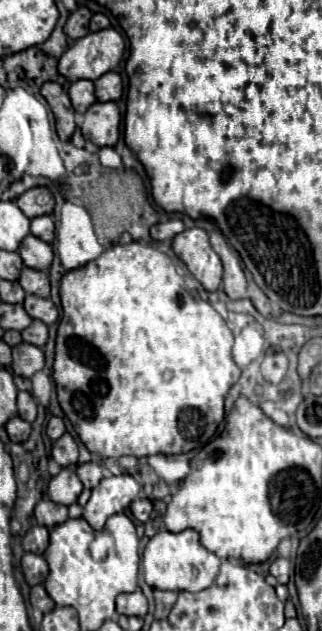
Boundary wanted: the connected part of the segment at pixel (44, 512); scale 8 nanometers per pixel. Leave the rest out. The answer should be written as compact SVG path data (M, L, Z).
M42 499L34 509L34 517L36 517L38 525L54 527L68 519L68 507L60 505L60 503L52 503L50 499Z

